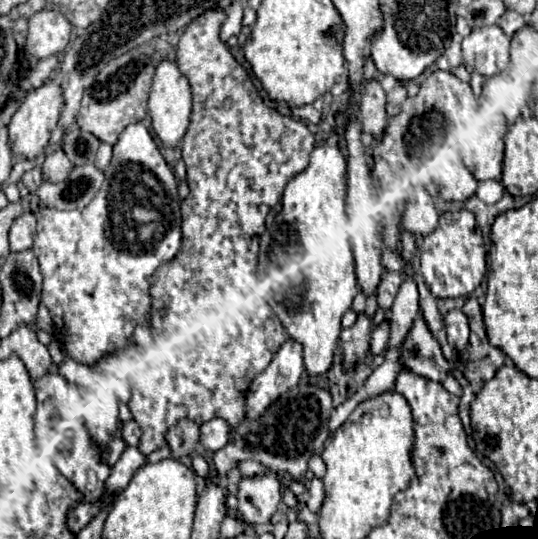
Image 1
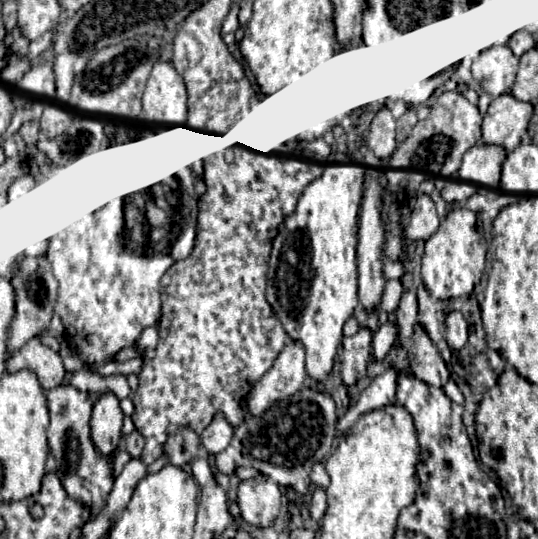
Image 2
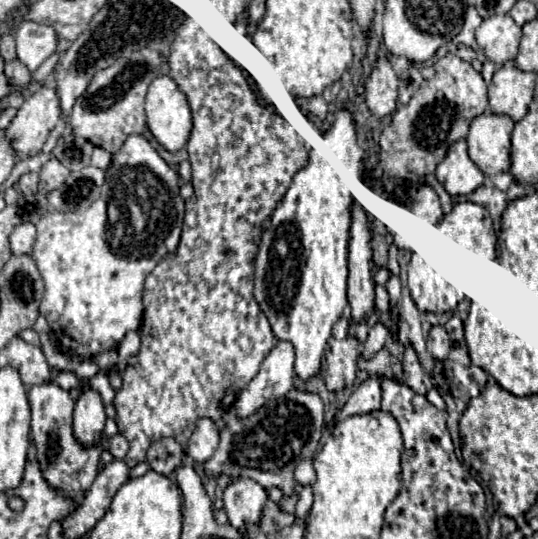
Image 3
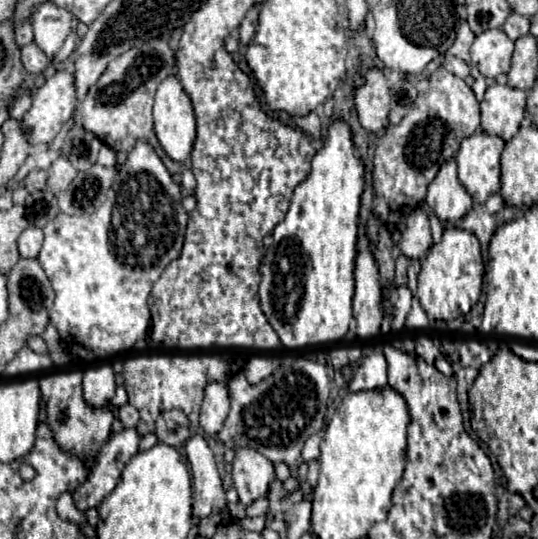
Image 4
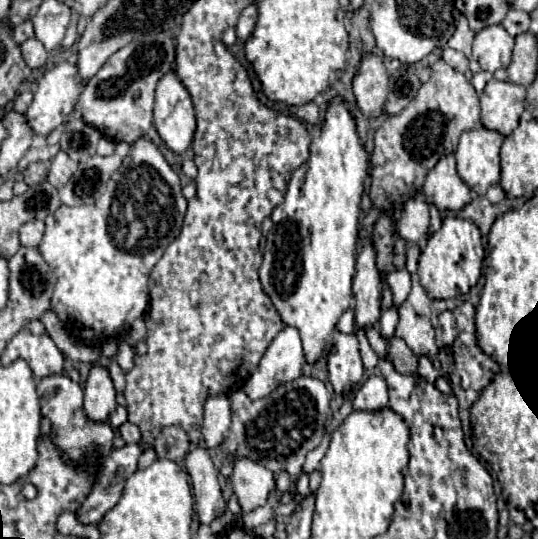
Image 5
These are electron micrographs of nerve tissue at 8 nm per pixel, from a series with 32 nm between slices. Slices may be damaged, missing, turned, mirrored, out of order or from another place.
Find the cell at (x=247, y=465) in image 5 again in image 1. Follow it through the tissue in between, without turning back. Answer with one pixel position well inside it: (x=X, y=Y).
(x=259, y=498)

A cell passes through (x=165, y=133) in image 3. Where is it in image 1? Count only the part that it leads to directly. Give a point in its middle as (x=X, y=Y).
(x=170, y=99)

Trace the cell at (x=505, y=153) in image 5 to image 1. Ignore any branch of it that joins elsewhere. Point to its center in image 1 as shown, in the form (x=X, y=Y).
(x=531, y=146)

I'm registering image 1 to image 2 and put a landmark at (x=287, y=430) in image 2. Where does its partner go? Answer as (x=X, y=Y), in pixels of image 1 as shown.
(x=285, y=423)

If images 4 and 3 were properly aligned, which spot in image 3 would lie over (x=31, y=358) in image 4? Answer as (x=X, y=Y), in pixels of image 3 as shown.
(x=21, y=348)

